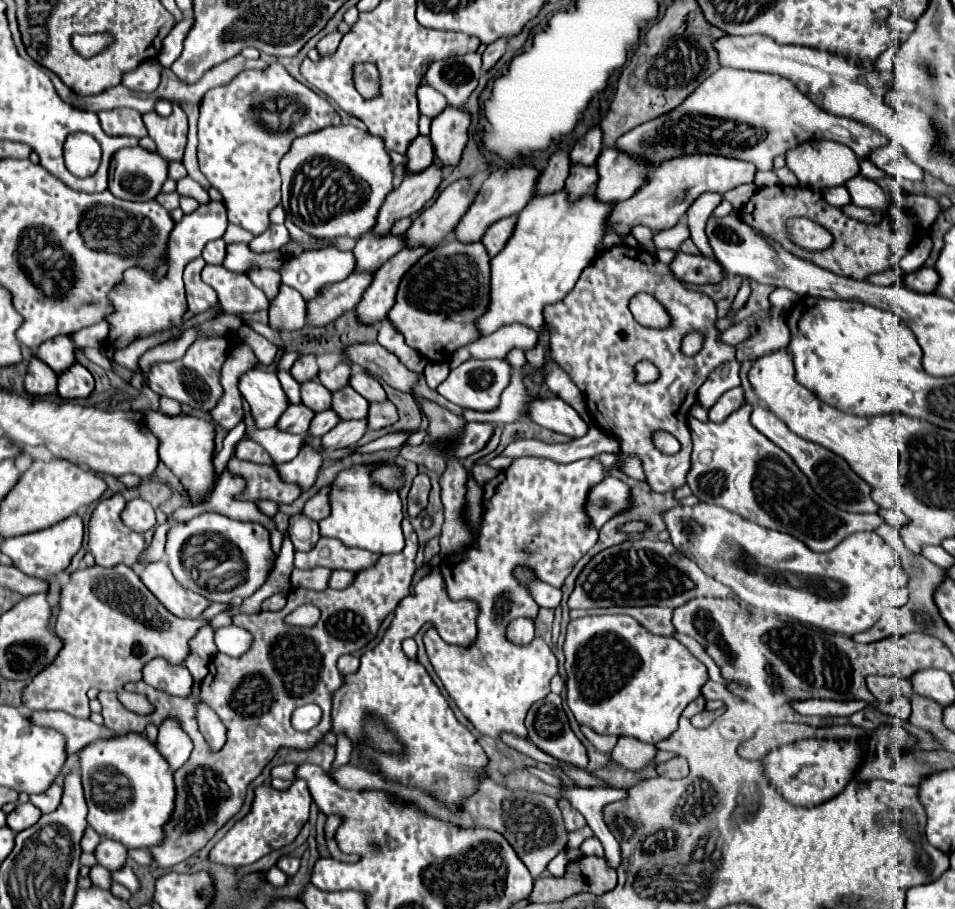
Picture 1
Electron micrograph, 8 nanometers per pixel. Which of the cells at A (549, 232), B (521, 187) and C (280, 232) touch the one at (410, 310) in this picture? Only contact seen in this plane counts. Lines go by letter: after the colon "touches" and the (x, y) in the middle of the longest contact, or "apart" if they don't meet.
A: touches (488, 299)
B: touches (464, 243)
C: apart

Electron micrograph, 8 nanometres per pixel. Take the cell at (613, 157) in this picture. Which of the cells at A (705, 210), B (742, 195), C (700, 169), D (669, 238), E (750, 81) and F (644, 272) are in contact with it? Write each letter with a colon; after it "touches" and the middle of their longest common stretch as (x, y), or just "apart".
A: apart
B: apart
C: touches (630, 195)
D: apart
E: touches (624, 155)
F: apart

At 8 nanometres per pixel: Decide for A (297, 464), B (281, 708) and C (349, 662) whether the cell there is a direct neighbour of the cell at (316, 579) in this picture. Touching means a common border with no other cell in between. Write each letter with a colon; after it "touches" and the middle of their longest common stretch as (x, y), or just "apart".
A: apart
B: touches (309, 589)
C: apart

